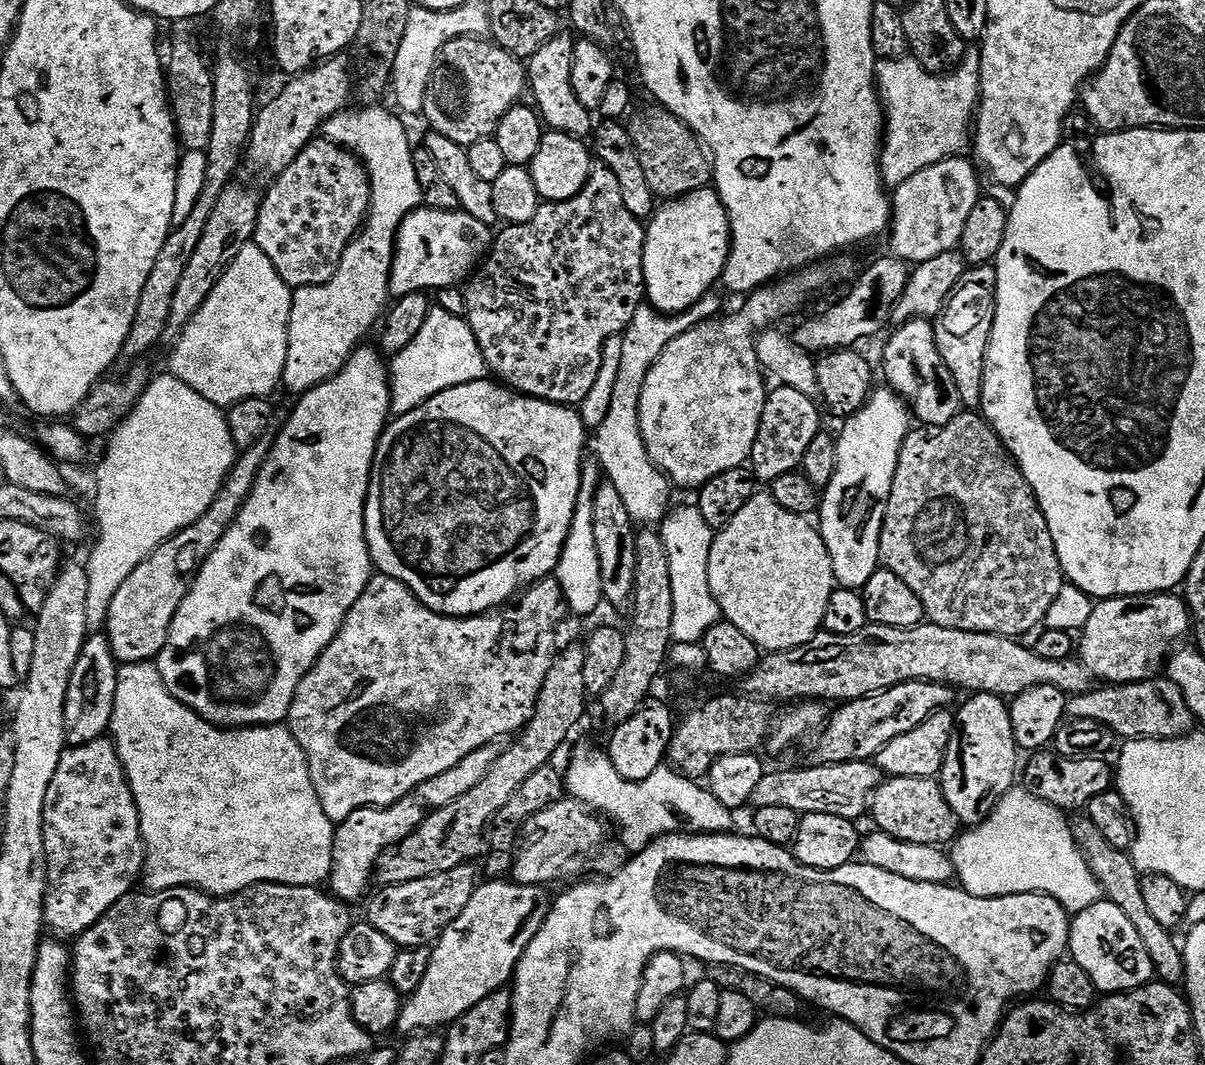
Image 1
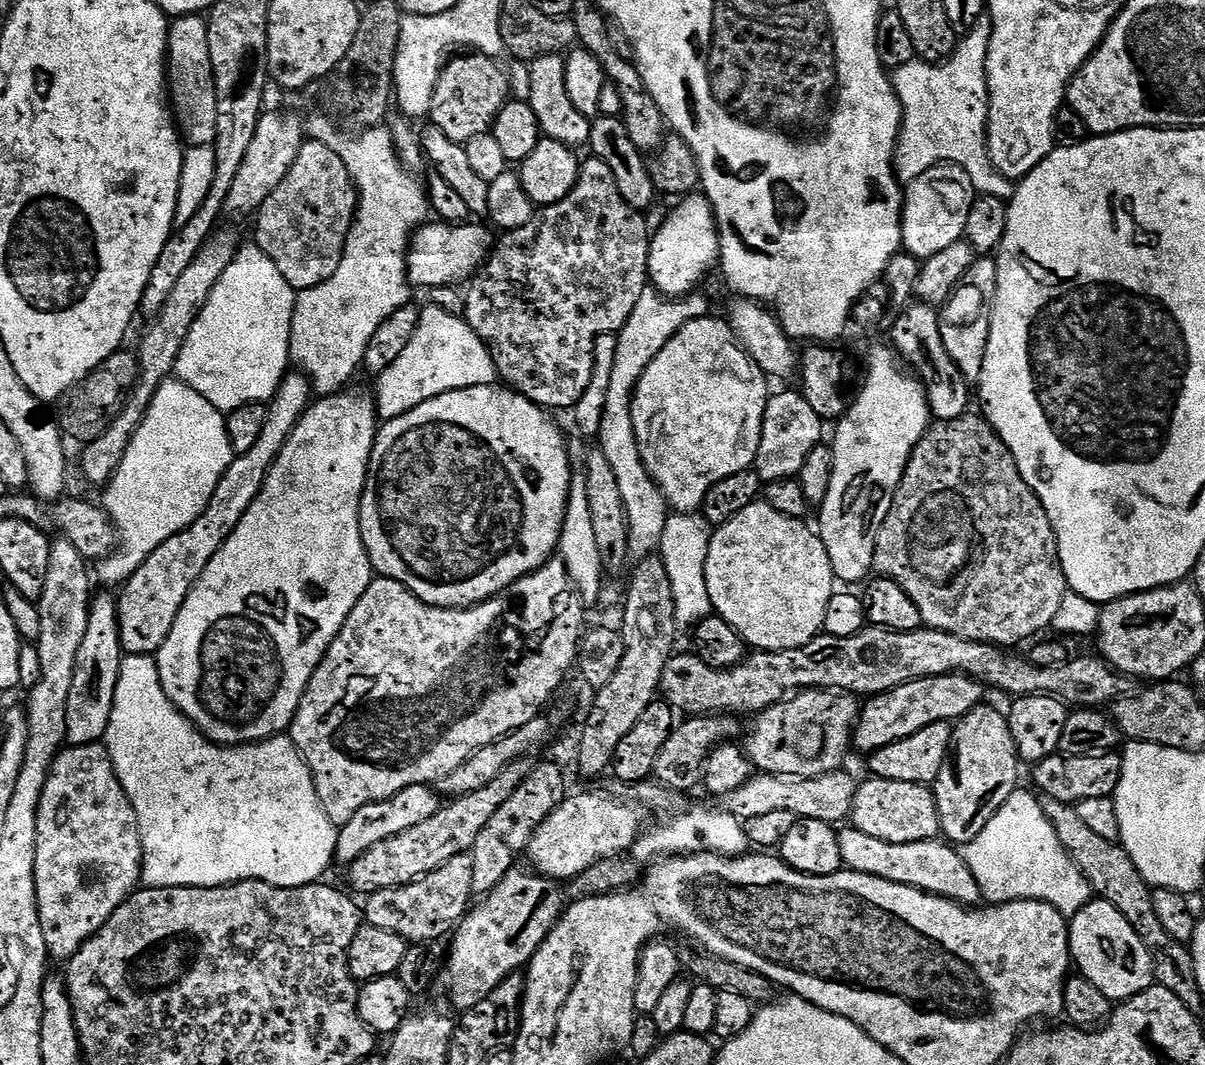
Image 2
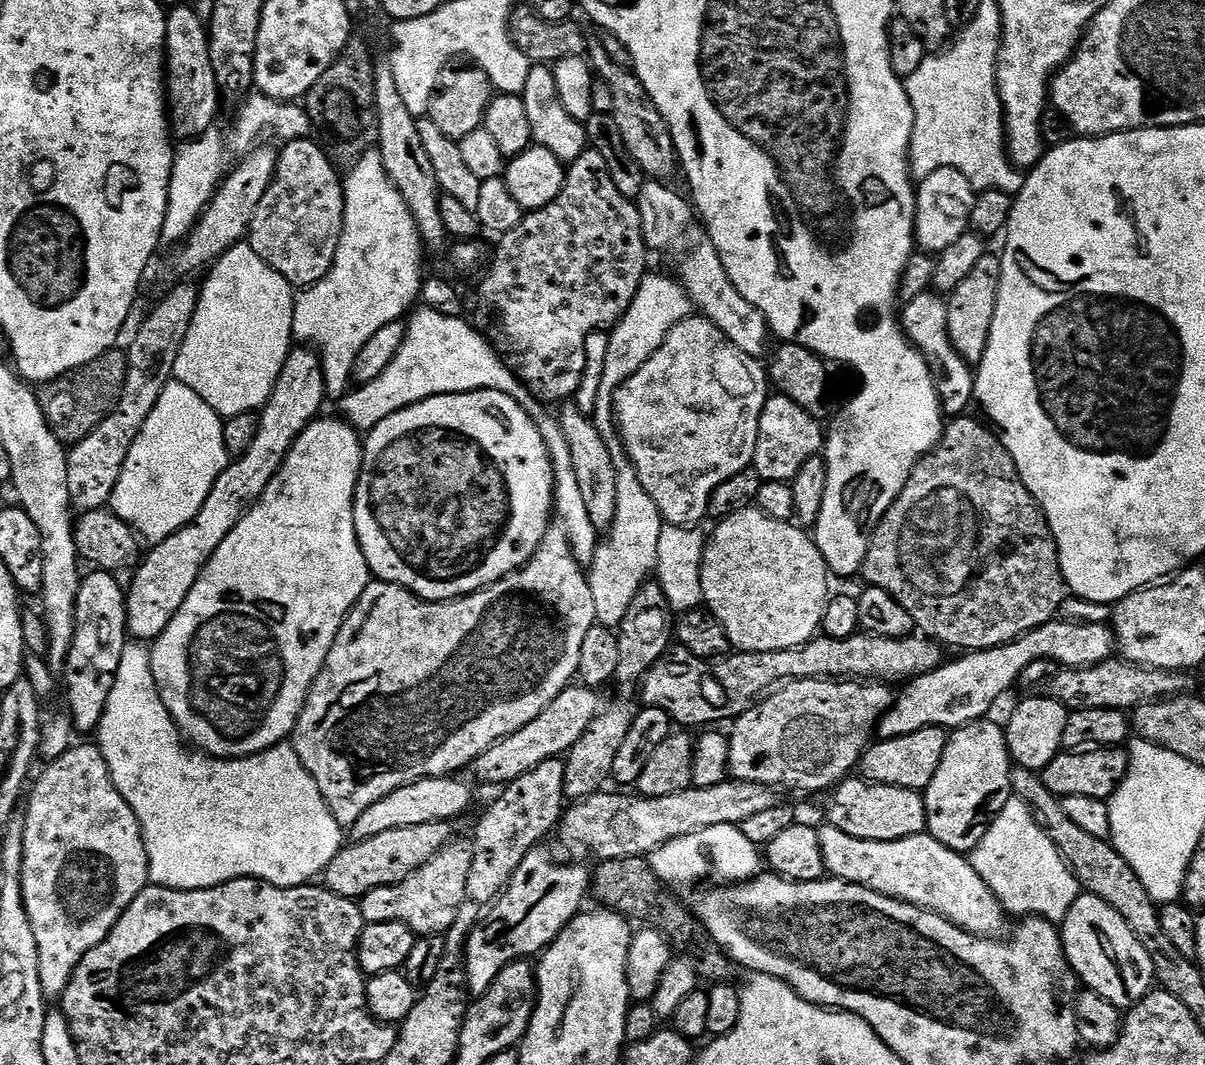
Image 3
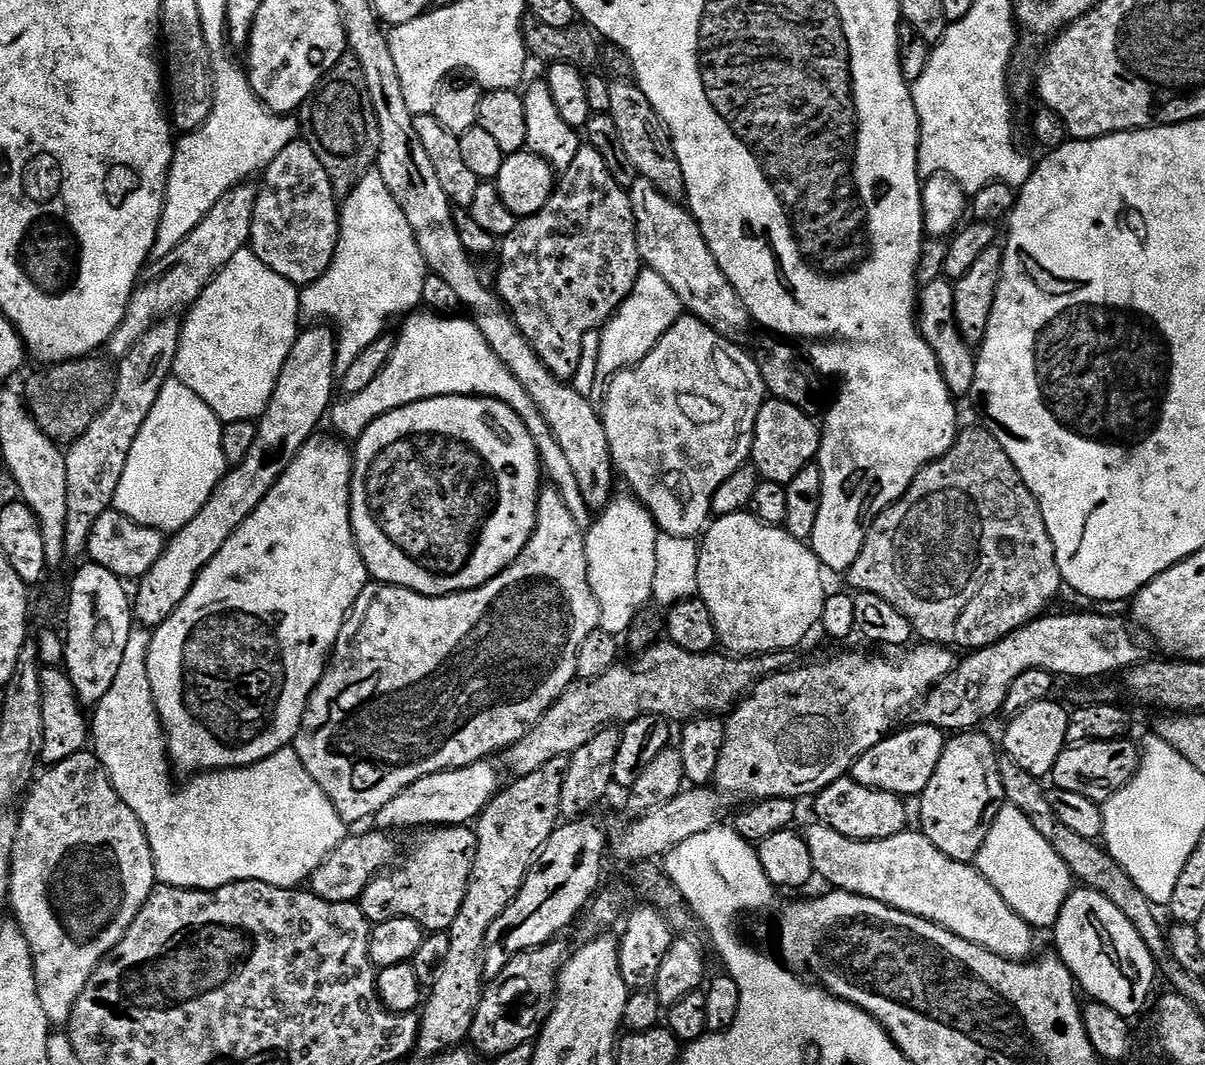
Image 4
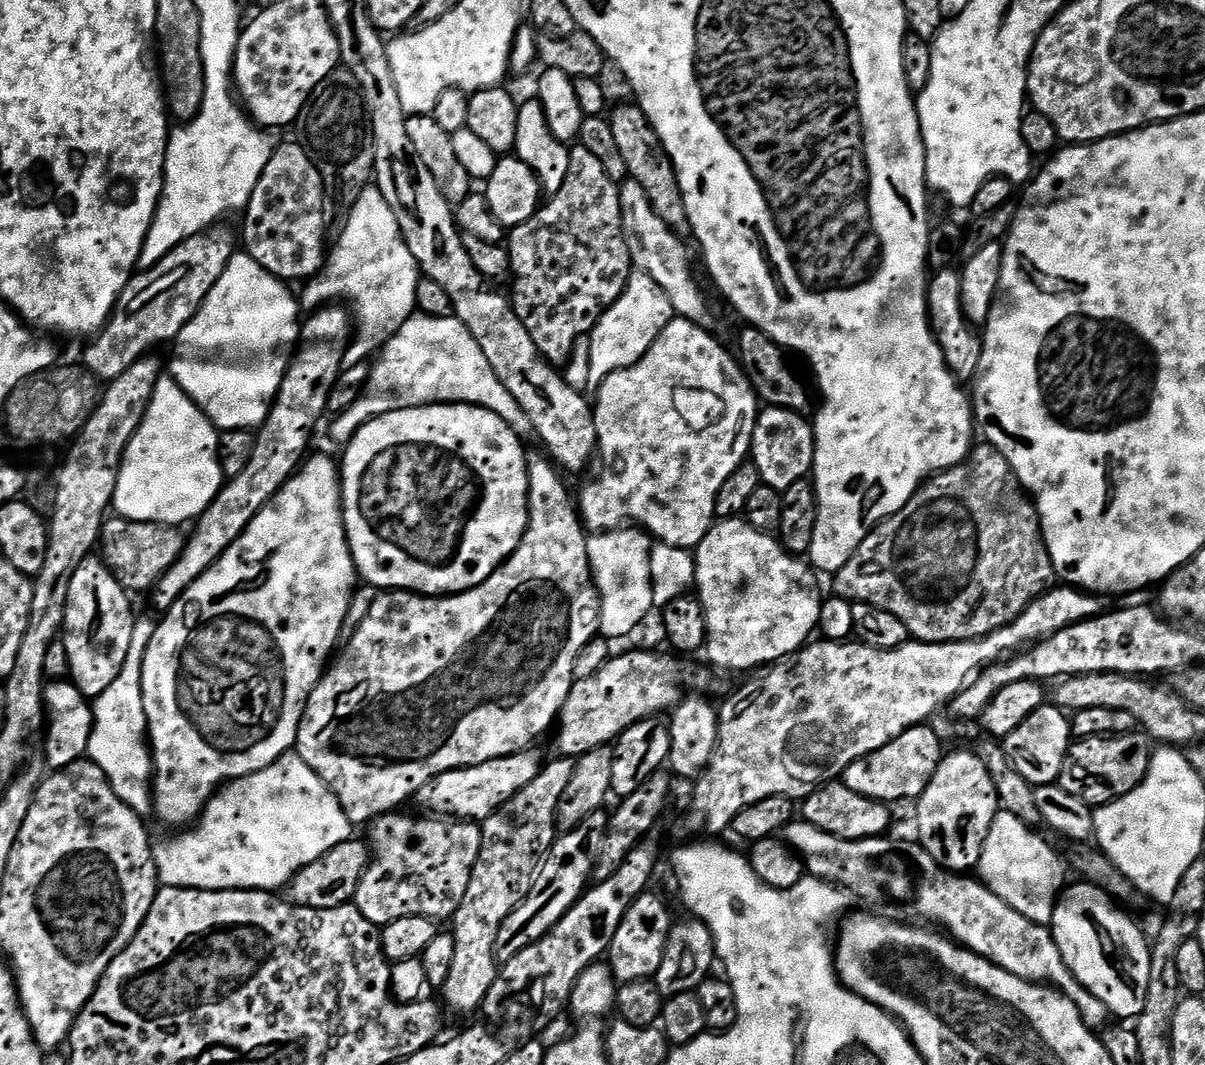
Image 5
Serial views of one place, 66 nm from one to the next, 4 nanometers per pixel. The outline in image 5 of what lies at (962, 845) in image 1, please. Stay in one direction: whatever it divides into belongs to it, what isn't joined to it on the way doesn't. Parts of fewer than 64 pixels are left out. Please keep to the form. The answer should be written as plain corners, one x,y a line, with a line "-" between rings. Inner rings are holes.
1003,810
998,813
990,826
990,834
986,834
978,876
991,892
1002,898
1002,902
1030,918
1030,922
1051,925
1056,901
1065,887
1064,872
1066,864
1061,853
1059,856
1036,830
1014,818
1014,814

